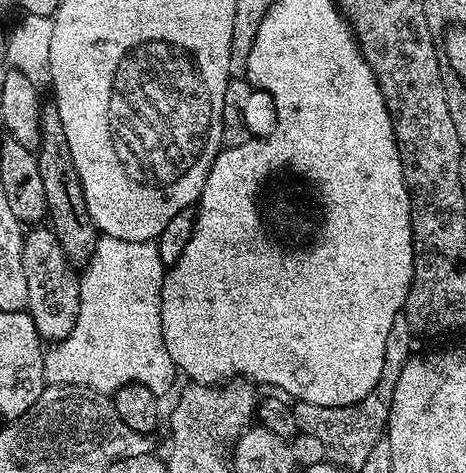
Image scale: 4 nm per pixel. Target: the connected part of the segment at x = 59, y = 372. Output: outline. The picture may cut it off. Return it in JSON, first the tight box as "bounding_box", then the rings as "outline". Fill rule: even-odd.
{"bounding_box":[45,235,179,397],"outline":[[[101,235],[91,261],[85,265],[80,276],[81,300],[75,329],[71,329],[66,339],[45,351],[46,384],[86,387],[100,395],[112,396],[123,385],[138,383],[151,389],[151,393],[165,397],[173,387],[173,378],[179,375],[163,341],[161,286],[165,284],[166,274],[156,242],[119,241],[119,237]]]}

